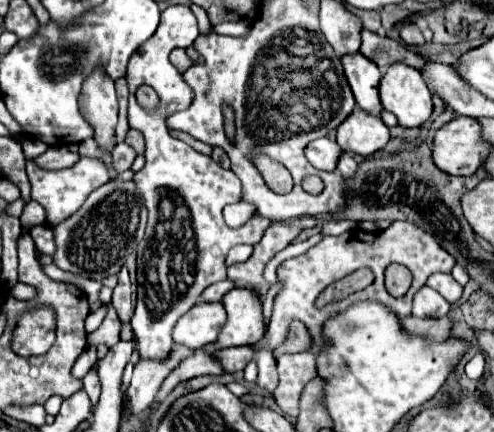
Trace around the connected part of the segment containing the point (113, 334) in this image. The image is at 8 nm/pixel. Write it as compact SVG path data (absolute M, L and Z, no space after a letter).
M108 303L108 311L103 319L103 324L94 332L87 334L87 344L97 346L103 342L107 346L113 346L119 340L119 330L121 330L121 322L117 318L117 312L112 304Z

